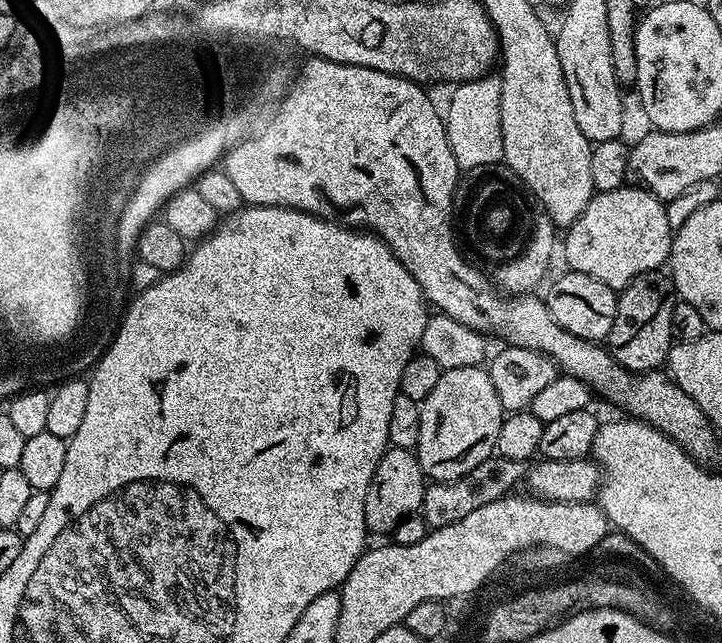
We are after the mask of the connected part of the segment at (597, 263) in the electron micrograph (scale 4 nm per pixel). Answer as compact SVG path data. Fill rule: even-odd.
M625 186L609 192L596 192L586 210L571 224L562 236L562 252L567 267L578 274L590 274L590 278L598 278L598 282L606 282L606 286L622 290L634 278L647 272L663 269L672 252L674 230L668 221L667 207L656 196L645 192L643 187Z

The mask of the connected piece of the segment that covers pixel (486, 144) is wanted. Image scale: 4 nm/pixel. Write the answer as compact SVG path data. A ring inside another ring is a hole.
M489 74L476 80L459 83L452 94L450 106L446 108L445 128L451 152L459 169L474 170L482 166L501 163L501 82L499 75Z

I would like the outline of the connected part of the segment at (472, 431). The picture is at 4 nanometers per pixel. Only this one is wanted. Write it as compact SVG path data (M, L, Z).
M462 366L461 368L445 368L440 373L434 390L419 401L420 425L418 426L418 442L414 449L420 469L432 482L457 480L462 474L470 474L478 462L486 462L488 456L496 451L498 430L502 430L505 411L498 402L498 393L494 390L494 382L490 382L490 374L484 366Z

